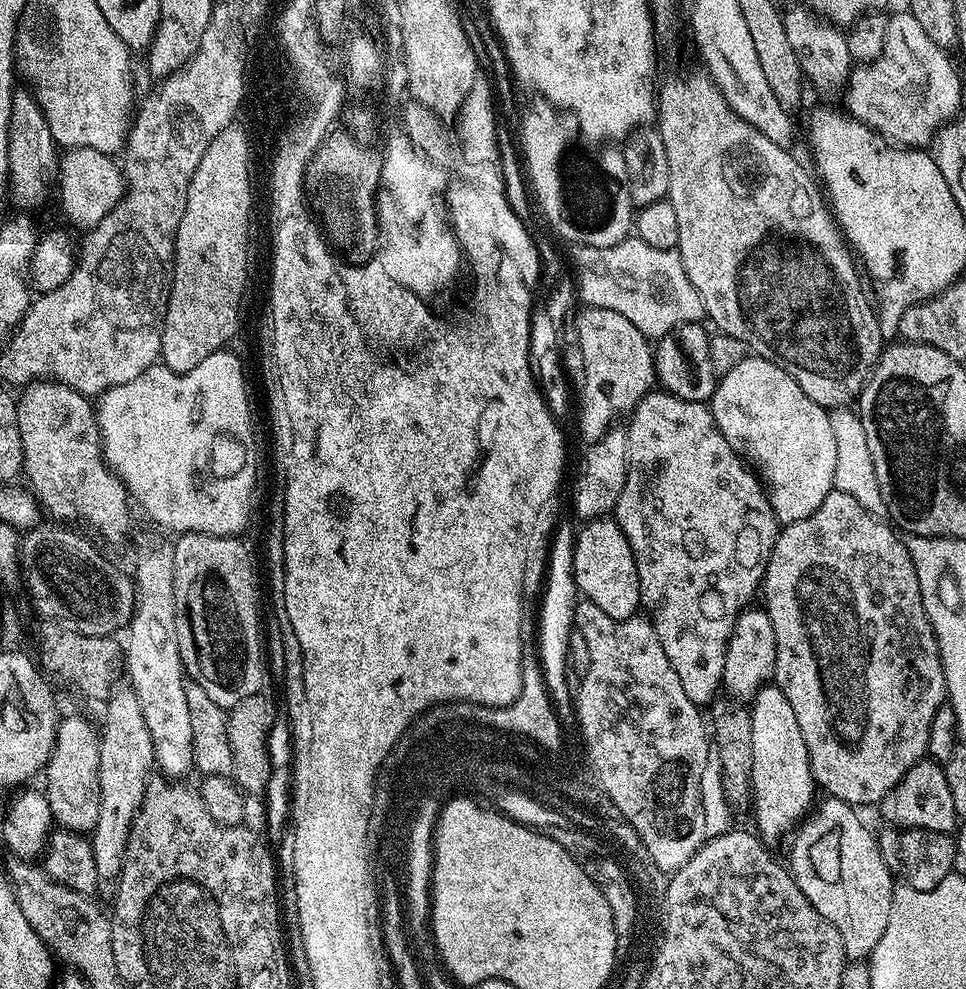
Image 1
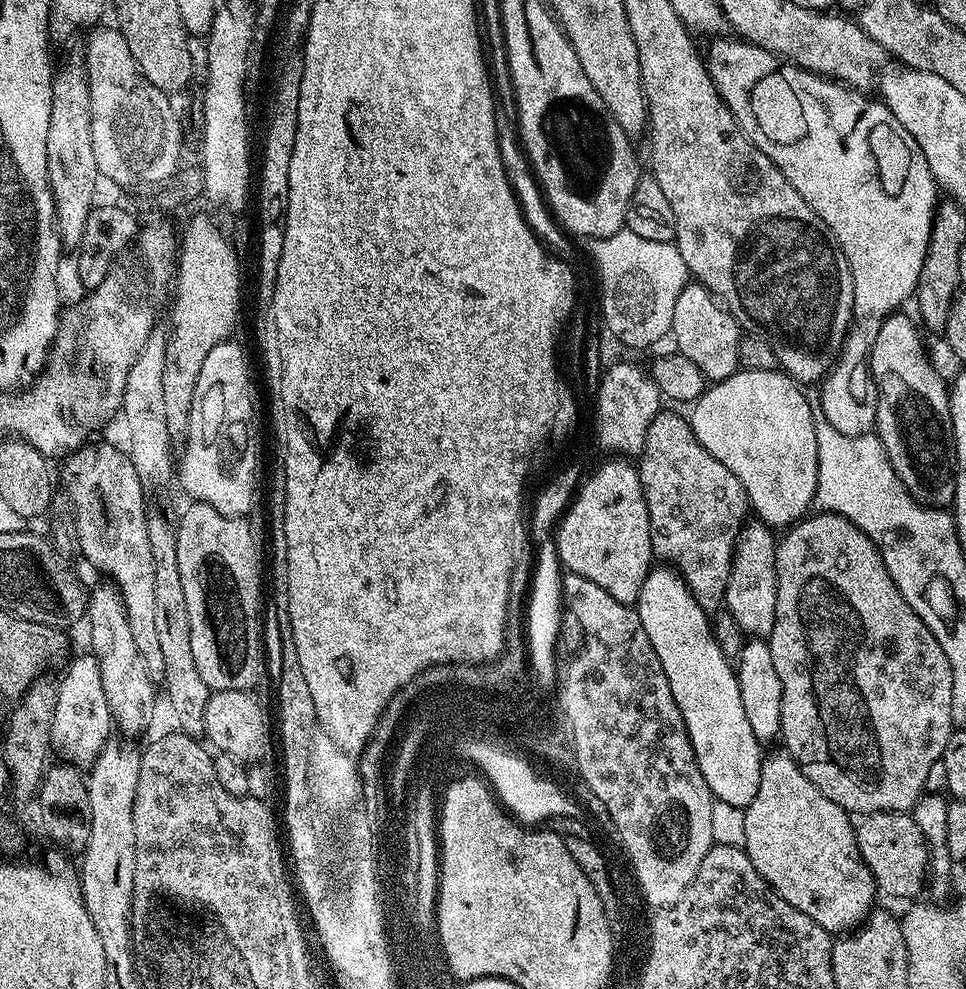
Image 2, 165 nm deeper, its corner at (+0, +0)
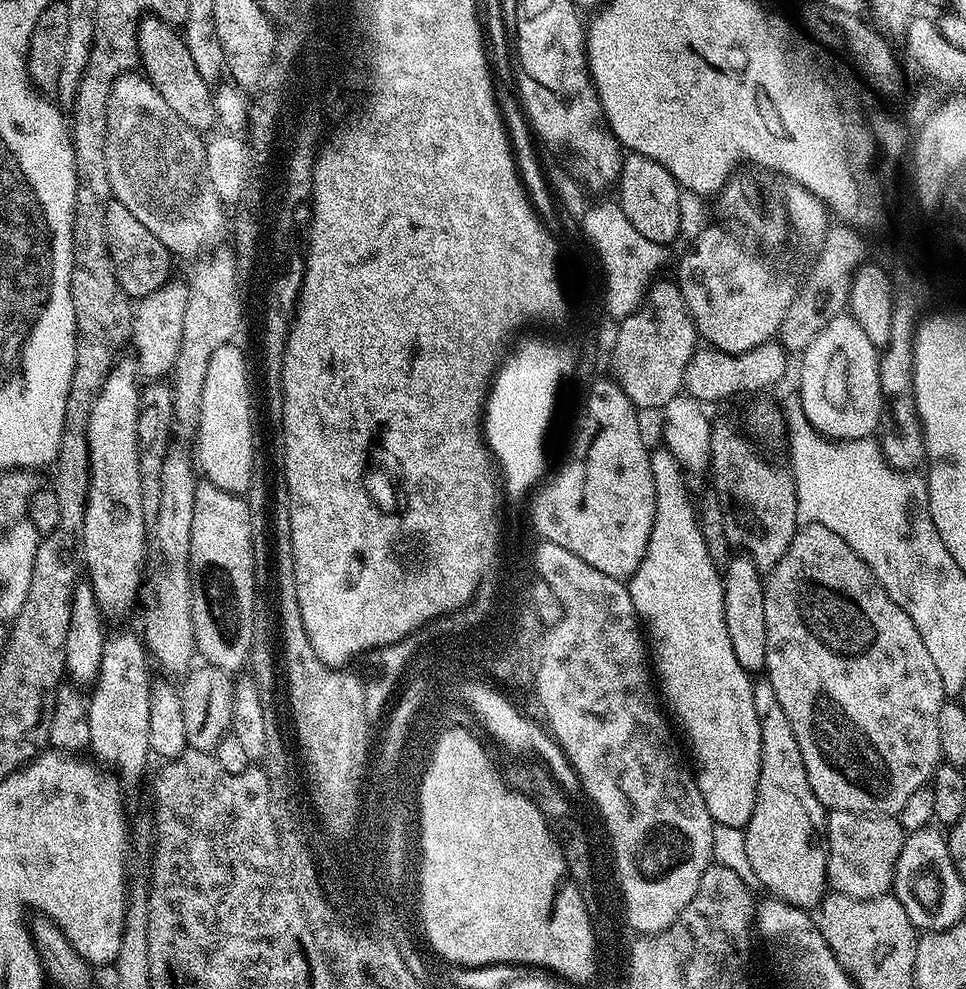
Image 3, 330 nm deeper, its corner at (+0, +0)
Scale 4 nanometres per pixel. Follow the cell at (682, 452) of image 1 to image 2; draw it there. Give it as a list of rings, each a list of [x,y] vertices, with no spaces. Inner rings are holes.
[[[661,410],[650,422],[638,467],[650,514],[653,553],[678,569],[705,610],[719,609],[724,603],[736,539],[750,512],[742,482],[698,442],[685,417],[683,420],[668,410]]]

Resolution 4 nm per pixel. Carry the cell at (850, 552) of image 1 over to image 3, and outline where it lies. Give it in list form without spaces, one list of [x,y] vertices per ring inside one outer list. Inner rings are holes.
[[[806,524],[797,527],[794,538],[782,554],[782,562],[774,566],[772,572],[767,573],[764,580],[764,601],[766,602],[766,662],[763,671],[766,679],[774,686],[774,694],[778,694],[778,702],[782,706],[790,727],[794,729],[794,738],[798,738],[798,750],[802,750],[802,762],[806,766],[806,778],[810,778],[810,790],[822,802],[825,809],[837,812],[867,812],[874,816],[896,816],[910,794],[914,790],[925,787],[932,779],[932,773],[940,767],[942,757],[940,743],[938,742],[938,714],[946,702],[942,674],[938,674],[938,666],[930,659],[926,650],[926,642],[922,642],[922,634],[918,634],[918,626],[910,622],[910,614],[886,594],[886,590],[874,578],[874,574],[834,534],[834,530],[826,530],[821,524]]]

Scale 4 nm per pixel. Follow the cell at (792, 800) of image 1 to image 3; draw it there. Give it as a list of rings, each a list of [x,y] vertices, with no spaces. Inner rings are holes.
[[[736,554],[722,569],[722,579],[726,634],[730,634],[734,658],[738,658],[738,662],[749,674],[756,674],[756,671],[759,673],[766,662],[766,602],[762,574],[748,556]]]

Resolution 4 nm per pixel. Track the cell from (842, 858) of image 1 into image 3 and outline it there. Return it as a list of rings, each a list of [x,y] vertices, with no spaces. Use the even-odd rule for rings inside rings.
[[[760,678],[760,680],[757,679],[753,683],[752,693],[754,694],[754,715],[758,718],[758,730],[762,730],[762,758],[760,759],[760,773],[758,774],[758,790],[756,791],[754,810],[750,814],[750,822],[743,827],[746,856],[749,858],[751,869],[756,875],[755,883],[757,885],[761,884],[768,891],[765,893],[771,894],[777,900],[784,900],[786,903],[794,905],[795,908],[812,910],[819,905],[829,891],[828,871],[826,870],[828,846],[824,838],[824,828],[828,825],[828,812],[824,804],[818,802],[814,790],[810,790],[810,778],[806,778],[806,766],[802,762],[802,750],[798,750],[798,738],[794,738],[794,729],[790,727],[790,721],[786,718],[786,713],[783,712],[782,706],[778,702],[778,694],[774,694],[774,686],[766,678]]]

